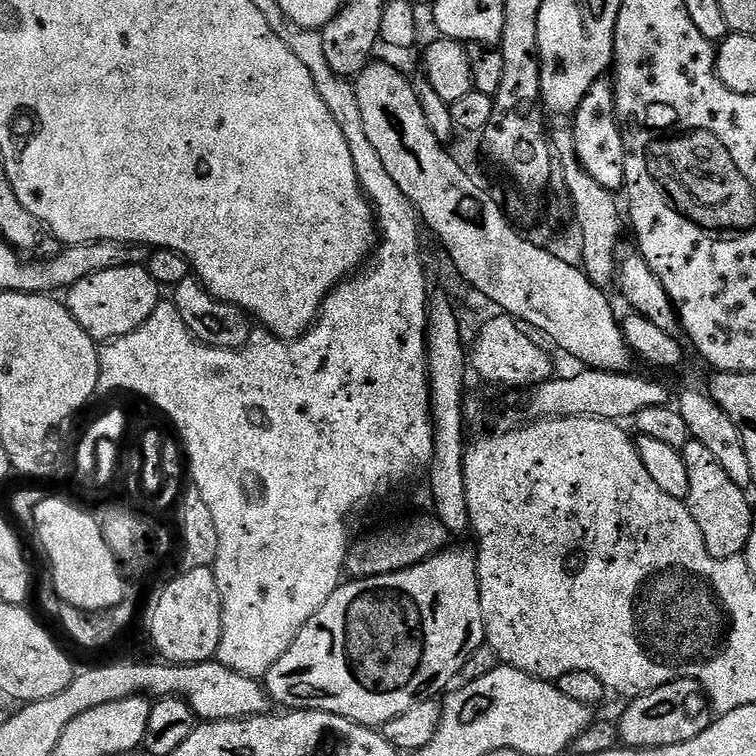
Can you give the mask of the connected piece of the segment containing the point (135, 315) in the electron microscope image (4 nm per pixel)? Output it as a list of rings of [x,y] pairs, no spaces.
[[[143,264],[118,266],[110,270],[98,270],[90,278],[82,278],[73,288],[67,289],[68,312],[76,319],[78,326],[86,330],[93,340],[107,342],[117,340],[142,326],[150,314],[162,303],[162,289]]]

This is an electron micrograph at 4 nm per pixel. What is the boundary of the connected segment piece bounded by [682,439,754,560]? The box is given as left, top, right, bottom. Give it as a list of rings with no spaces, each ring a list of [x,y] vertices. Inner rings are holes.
[[[689,439],[682,451],[686,470],[690,474],[690,494],[686,503],[694,522],[698,522],[698,530],[702,530],[706,551],[719,560],[741,555],[754,522],[752,508],[748,505],[749,493],[734,486],[734,481],[726,475],[726,470],[722,470],[710,449],[702,446],[702,442]]]

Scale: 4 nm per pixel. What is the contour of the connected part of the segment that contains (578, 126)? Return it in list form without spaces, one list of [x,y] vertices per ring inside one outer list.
[[[611,79],[595,80],[586,90],[586,98],[578,106],[578,110],[571,117],[570,127],[574,134],[574,150],[578,150],[578,158],[601,186],[606,190],[619,193],[626,182],[626,154],[624,152],[624,135],[620,133],[620,119],[616,117],[616,93]]]

